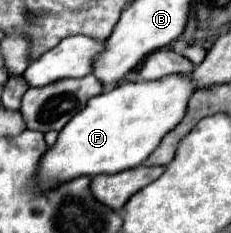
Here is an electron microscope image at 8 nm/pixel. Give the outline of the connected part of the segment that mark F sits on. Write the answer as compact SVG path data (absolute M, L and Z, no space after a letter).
M167 75L159 81L121 83L97 97L79 111L59 133L57 143L47 149L39 163L39 185L51 189L63 181L101 173L119 173L141 165L161 143L161 139L185 117L195 83L191 75Z

